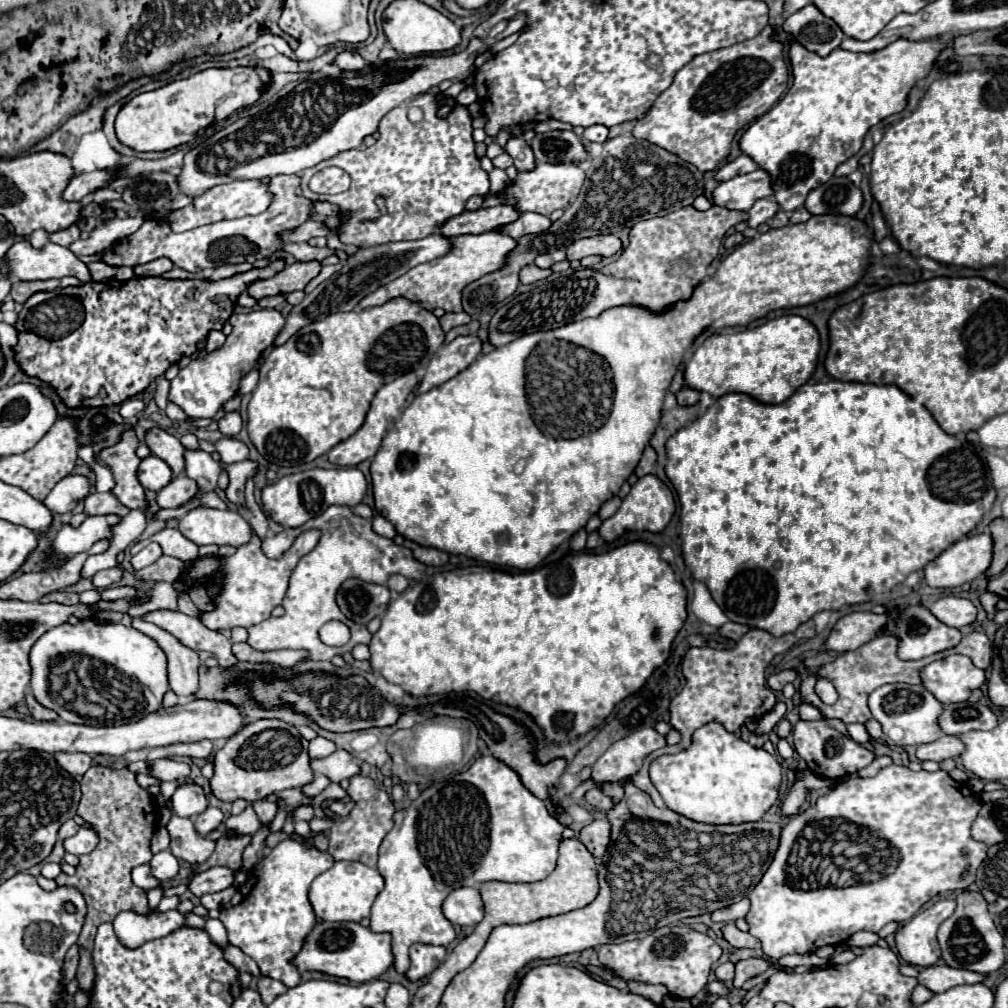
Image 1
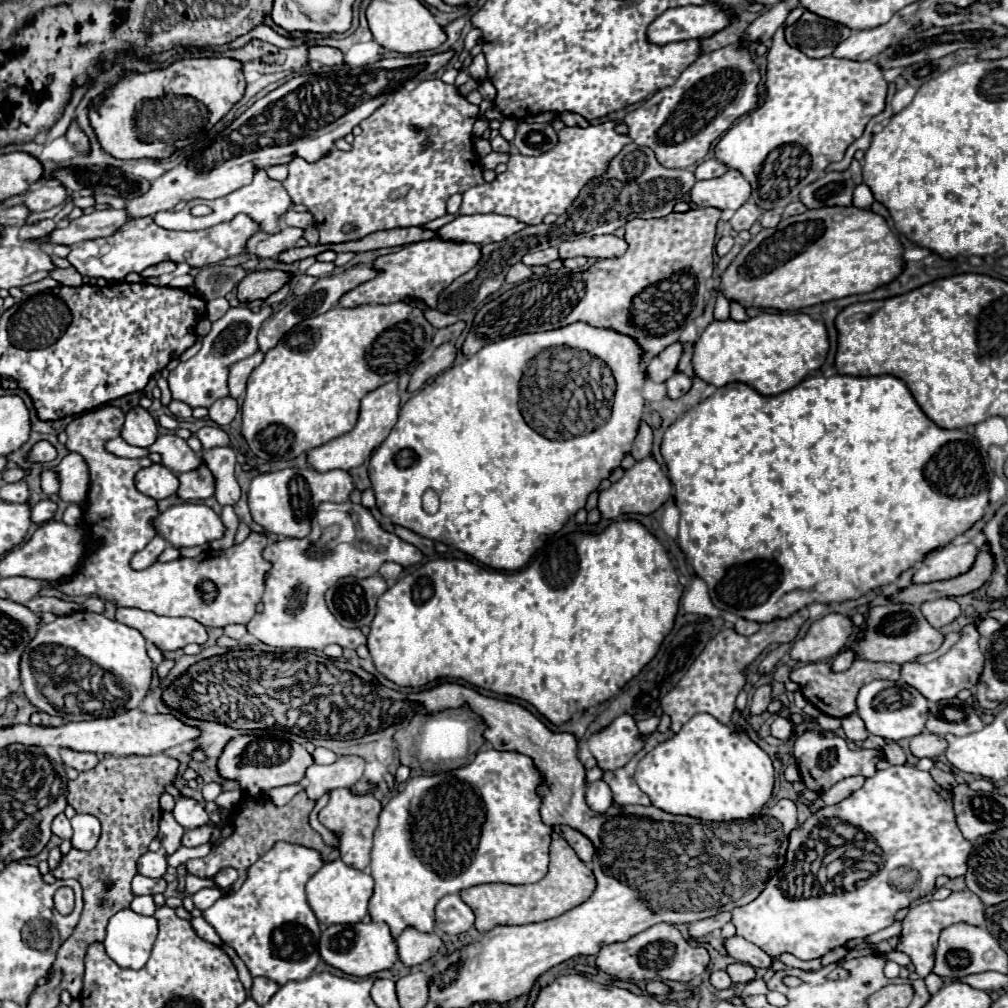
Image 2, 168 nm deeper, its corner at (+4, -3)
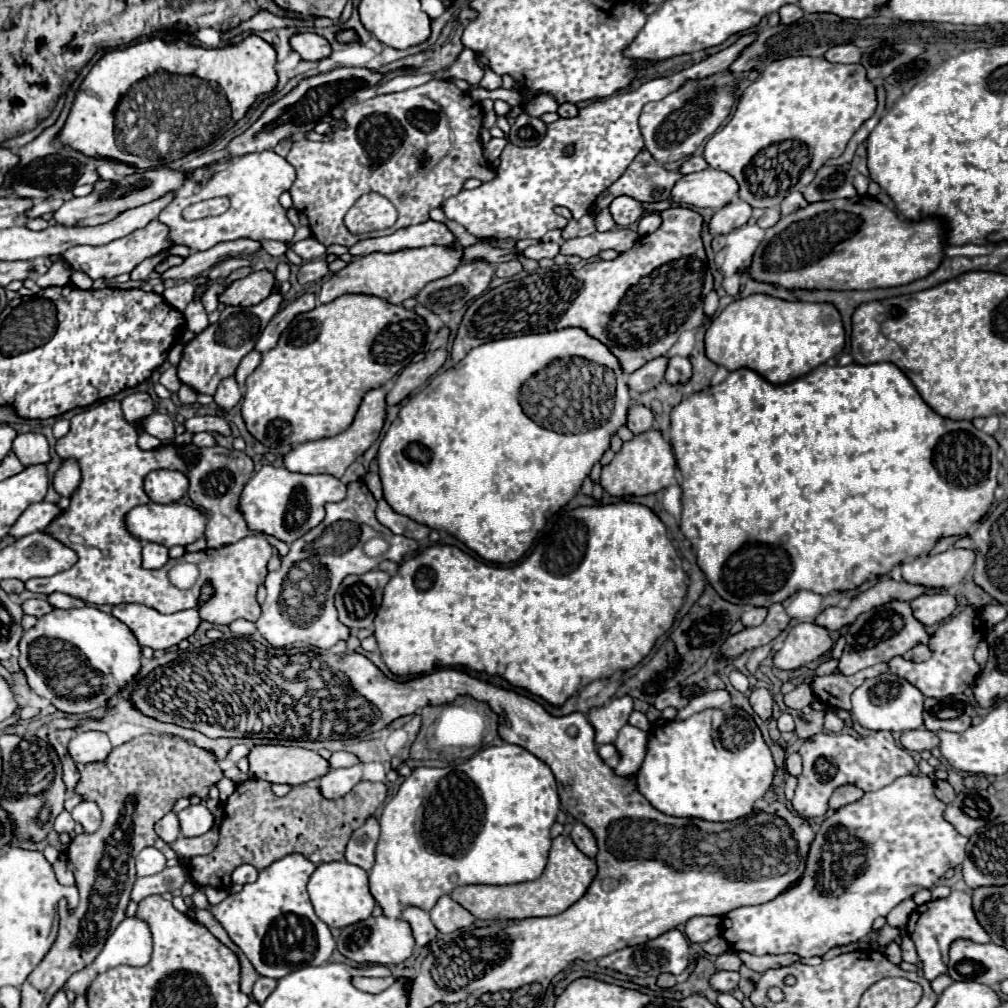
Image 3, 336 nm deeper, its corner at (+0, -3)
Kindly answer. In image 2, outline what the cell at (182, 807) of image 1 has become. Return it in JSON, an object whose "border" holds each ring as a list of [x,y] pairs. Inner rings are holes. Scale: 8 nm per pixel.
{"border":[[[181,797],[177,799],[177,805],[173,809],[173,817],[183,829],[197,829],[203,825],[213,825],[209,819],[209,813],[203,809],[203,805],[191,797]]]}

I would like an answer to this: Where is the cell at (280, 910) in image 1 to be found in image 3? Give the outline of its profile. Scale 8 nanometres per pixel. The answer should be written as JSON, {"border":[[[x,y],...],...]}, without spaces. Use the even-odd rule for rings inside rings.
{"border":[[[287,855],[261,869],[255,883],[243,885],[239,893],[231,893],[219,905],[209,907],[259,975],[281,979],[295,969],[323,965],[331,957],[335,939],[329,927],[315,915],[307,895],[307,883],[315,869],[317,865],[303,855]]]}

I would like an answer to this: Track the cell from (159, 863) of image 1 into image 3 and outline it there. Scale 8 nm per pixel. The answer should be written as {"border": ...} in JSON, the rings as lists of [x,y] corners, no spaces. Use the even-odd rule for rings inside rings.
{"border":[[[145,847],[135,857],[135,863],[137,863],[137,875],[155,875],[155,873],[159,873],[159,871],[165,869],[167,859],[155,847]]]}

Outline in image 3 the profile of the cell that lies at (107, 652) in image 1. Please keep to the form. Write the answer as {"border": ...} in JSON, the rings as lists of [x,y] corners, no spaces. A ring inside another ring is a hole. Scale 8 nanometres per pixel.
{"border":[[[89,605],[71,611],[53,609],[51,613],[43,615],[35,627],[23,633],[19,651],[19,665],[27,677],[31,691],[47,699],[65,715],[87,715],[99,707],[107,707],[109,699],[115,697],[117,691],[125,689],[141,671],[141,645],[135,641],[131,629],[127,629],[127,625],[123,625],[113,615]]]}

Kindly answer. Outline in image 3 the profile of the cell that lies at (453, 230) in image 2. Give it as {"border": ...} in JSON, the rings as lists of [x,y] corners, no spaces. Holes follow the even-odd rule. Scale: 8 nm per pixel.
{"border":[[[425,221],[425,223],[419,223],[419,225],[407,227],[407,229],[399,229],[393,235],[387,235],[387,237],[359,241],[357,245],[353,245],[349,249],[349,253],[353,257],[359,257],[359,255],[375,253],[375,251],[393,253],[393,251],[401,251],[401,249],[409,249],[409,247],[451,245],[455,241],[457,241],[457,237],[453,235],[453,231],[445,223]]]}

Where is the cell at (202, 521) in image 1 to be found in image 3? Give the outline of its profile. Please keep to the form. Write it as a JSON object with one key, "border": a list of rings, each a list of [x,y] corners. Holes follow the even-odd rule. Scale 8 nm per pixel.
{"border":[[[147,503],[147,505],[139,505],[135,509],[131,509],[125,517],[127,521],[127,529],[139,537],[141,541],[153,541],[165,547],[173,547],[173,545],[191,545],[197,539],[201,539],[205,535],[207,529],[207,515],[201,513],[195,507],[183,505],[183,503],[169,503],[169,505],[159,505],[159,503]]]}

